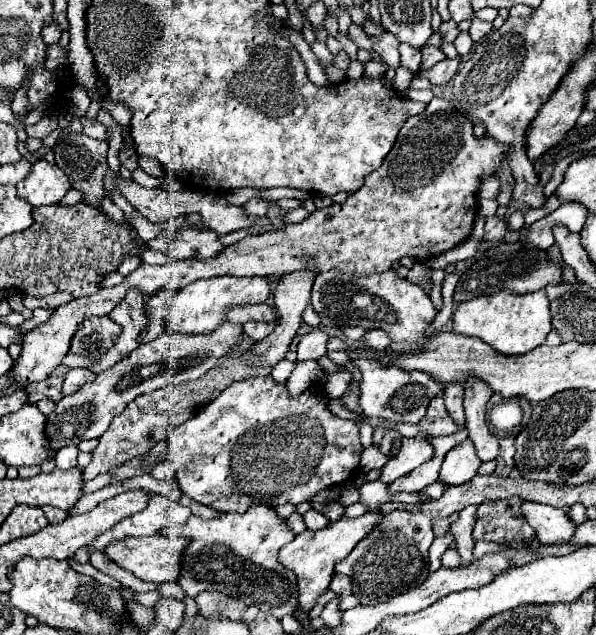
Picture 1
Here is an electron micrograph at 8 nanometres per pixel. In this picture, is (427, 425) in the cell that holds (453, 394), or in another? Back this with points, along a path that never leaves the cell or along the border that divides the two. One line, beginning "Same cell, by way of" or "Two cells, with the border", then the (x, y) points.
Two cells, with the border (442, 395), (442, 400), (445, 403), (445, 407), (447, 408), (449, 415), (458, 424), (465, 425)

